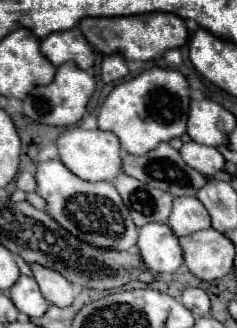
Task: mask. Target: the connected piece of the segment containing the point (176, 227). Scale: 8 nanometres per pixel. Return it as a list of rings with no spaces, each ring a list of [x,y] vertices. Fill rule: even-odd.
[[[174,197],[168,227],[174,231],[176,237],[184,237],[194,231],[208,229],[210,215],[206,215],[206,209],[202,207],[202,203],[198,203],[196,197],[182,197],[182,199]]]

